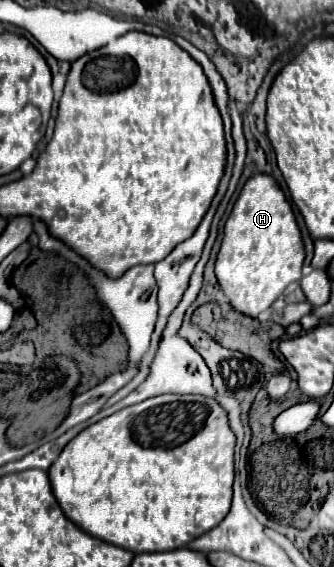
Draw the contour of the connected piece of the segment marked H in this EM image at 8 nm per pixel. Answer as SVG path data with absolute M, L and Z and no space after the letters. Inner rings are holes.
M267 173L251 175L225 223L223 241L215 261L217 283L231 307L249 317L261 315L279 295L283 295L289 283L301 279L303 259L305 249L301 231L279 183Z

